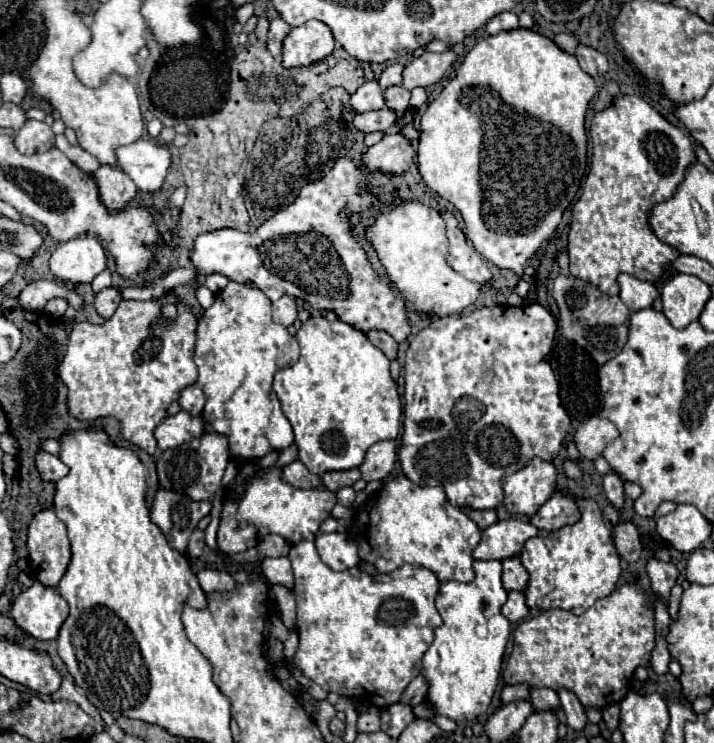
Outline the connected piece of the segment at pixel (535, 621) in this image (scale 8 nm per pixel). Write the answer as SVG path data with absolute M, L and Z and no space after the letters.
M639 576L635 582L629 582L617 588L607 598L601 598L591 606L585 614L575 616L567 610L547 610L535 618L519 622L513 632L513 652L507 658L507 666L503 670L505 684L527 684L531 690L535 688L551 688L559 692L567 688L575 692L583 708L605 708L609 704L617 704L625 698L633 684L633 672L639 666L649 664L649 656L653 650L655 628L653 628L653 614L647 608L647 590L649 578Z

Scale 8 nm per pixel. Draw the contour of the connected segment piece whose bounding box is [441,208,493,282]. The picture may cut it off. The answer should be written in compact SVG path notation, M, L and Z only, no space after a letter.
M443 208L441 218L445 220L445 230L447 230L447 240L449 240L447 264L455 272L463 274L467 280L489 282L493 278L489 264L483 260L483 256L471 244L467 244L467 238L461 232L455 214L451 210Z

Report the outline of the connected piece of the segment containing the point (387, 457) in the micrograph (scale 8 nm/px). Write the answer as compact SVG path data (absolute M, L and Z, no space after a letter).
M385 440L385 442L377 442L375 446L371 446L365 454L363 464L359 466L361 472L361 480L365 482L373 482L373 480L383 480L395 464L397 452L395 452L395 442Z

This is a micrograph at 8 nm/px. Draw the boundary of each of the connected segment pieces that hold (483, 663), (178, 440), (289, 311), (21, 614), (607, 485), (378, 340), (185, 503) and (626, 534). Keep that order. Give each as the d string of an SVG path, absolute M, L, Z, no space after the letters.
M475 560L473 570L475 580L469 584L455 580L441 584L435 606L443 624L435 628L435 640L425 652L421 666L421 676L429 686L427 700L435 706L437 714L455 722L475 720L485 714L499 682L511 630L507 618L501 614L501 606L507 600L507 592L501 584L501 562Z
M179 412L175 416L167 416L155 430L155 440L159 450L177 448L183 442L189 442L205 432L201 418L191 418L187 412Z
M281 296L279 300L273 302L273 320L283 324L283 326L291 326L297 318L297 308L295 308L295 300L289 296Z
M39 582L23 590L9 608L17 628L37 640L55 640L67 614L69 606L57 590L45 588Z
M611 472L611 474L605 474L605 476L603 476L603 488L605 488L605 494L607 494L609 502L611 502L613 506L621 508L621 506L623 506L623 500L625 500L621 478L619 478L617 474L613 474L613 472Z
M373 330L371 334L367 334L367 338L389 358L395 360L397 358L397 342L383 330Z
M159 486L153 496L149 514L165 534L169 544L179 552L185 552L187 538L197 528L199 520L211 512L211 506L213 500L193 500L185 494Z
M625 520L615 526L615 548L623 560L627 560L627 562L639 560L643 546L641 546L639 532L633 522Z

